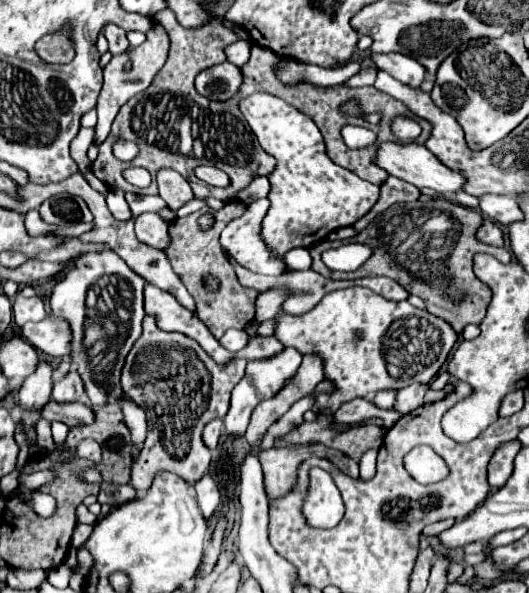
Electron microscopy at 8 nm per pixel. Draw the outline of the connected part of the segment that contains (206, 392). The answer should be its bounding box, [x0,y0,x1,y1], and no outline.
[121,316,245,498]

